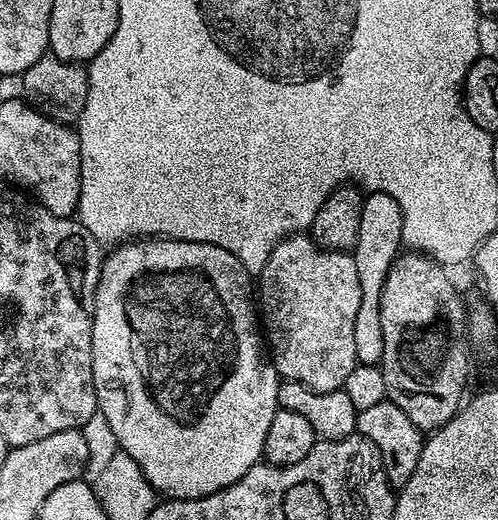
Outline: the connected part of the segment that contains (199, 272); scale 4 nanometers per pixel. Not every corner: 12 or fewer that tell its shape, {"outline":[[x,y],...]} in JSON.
{"outline":[[219,245],[104,256],[93,384],[158,496],[262,462],[277,368]]}

